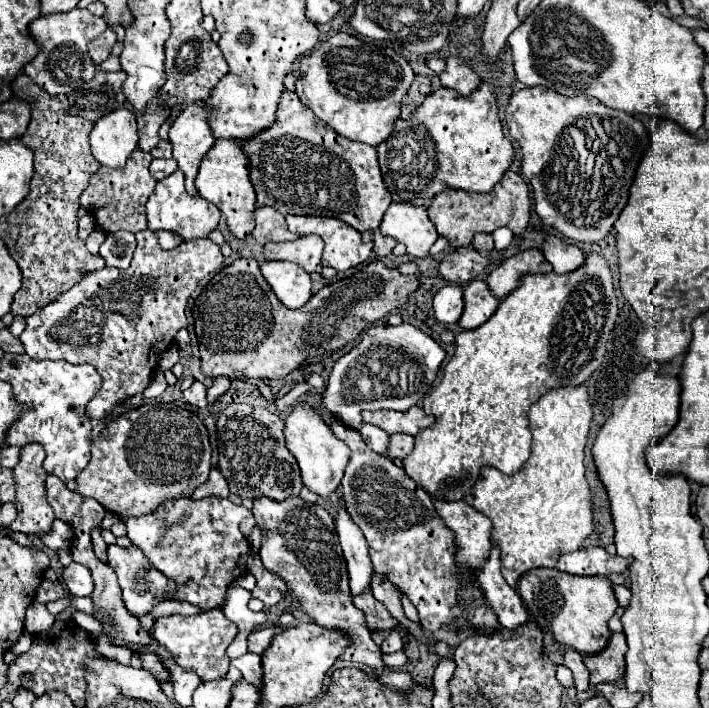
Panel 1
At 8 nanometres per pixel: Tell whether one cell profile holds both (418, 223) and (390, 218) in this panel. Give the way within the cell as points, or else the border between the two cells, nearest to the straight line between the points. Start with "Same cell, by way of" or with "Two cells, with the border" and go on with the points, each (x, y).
Same cell, by way of (403, 223)

